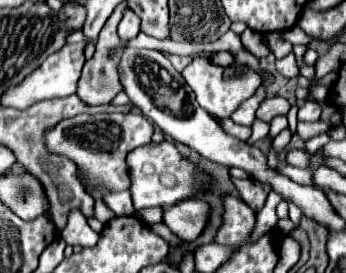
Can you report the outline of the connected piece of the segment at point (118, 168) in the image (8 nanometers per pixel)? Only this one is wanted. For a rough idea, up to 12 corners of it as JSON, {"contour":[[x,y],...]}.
{"contour":[[140,112],[78,114],[46,130],[52,154],[102,190],[130,188],[126,154],[148,144]]}

